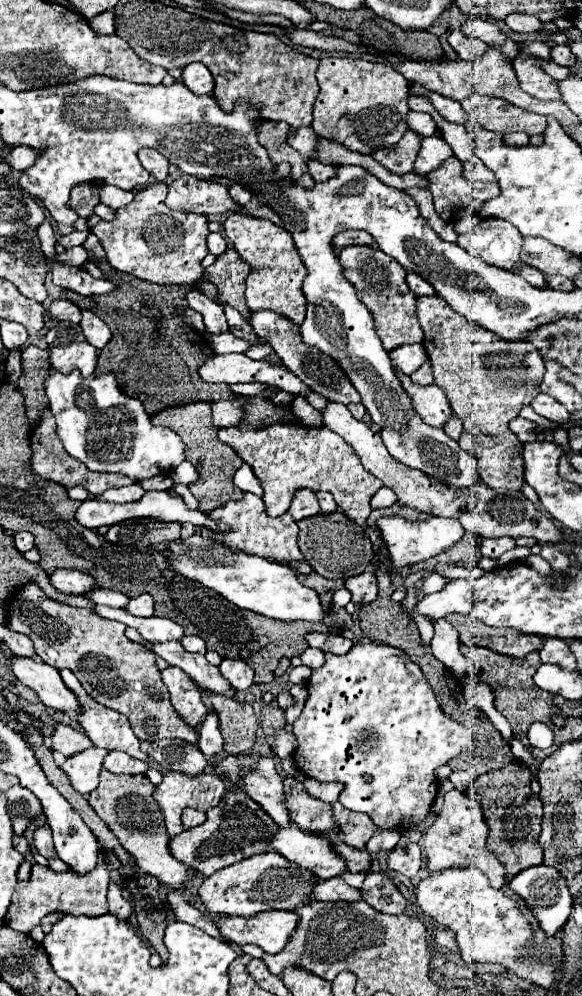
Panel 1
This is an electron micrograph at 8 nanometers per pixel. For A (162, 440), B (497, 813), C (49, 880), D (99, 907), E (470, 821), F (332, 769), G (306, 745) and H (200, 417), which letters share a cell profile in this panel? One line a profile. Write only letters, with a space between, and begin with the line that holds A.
A
B
C D
E
F G
H

